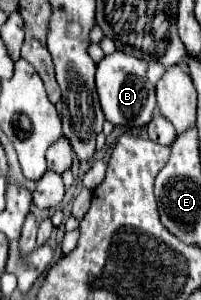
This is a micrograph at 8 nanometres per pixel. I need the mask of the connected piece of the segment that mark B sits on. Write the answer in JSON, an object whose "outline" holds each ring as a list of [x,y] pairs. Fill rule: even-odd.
{"outline":[[[120,51],[106,55],[96,65],[96,91],[100,97],[102,111],[112,125],[144,127],[152,119],[152,111],[156,107],[156,95],[154,85],[146,79],[146,61],[140,61]]]}

